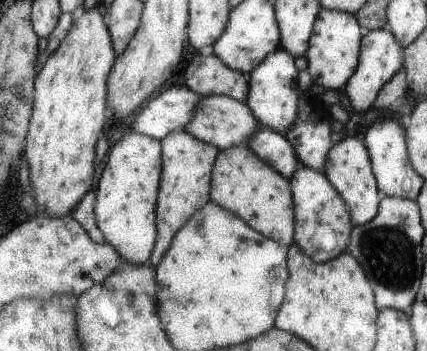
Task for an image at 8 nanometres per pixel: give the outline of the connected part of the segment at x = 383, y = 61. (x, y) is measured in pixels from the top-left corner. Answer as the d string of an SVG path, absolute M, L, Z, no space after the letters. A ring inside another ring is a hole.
M388 28L369 30L363 39L363 49L360 49L359 65L354 75L344 88L346 97L354 112L366 112L375 103L376 96L384 84L392 79L403 67L404 47L396 41L396 36Z

